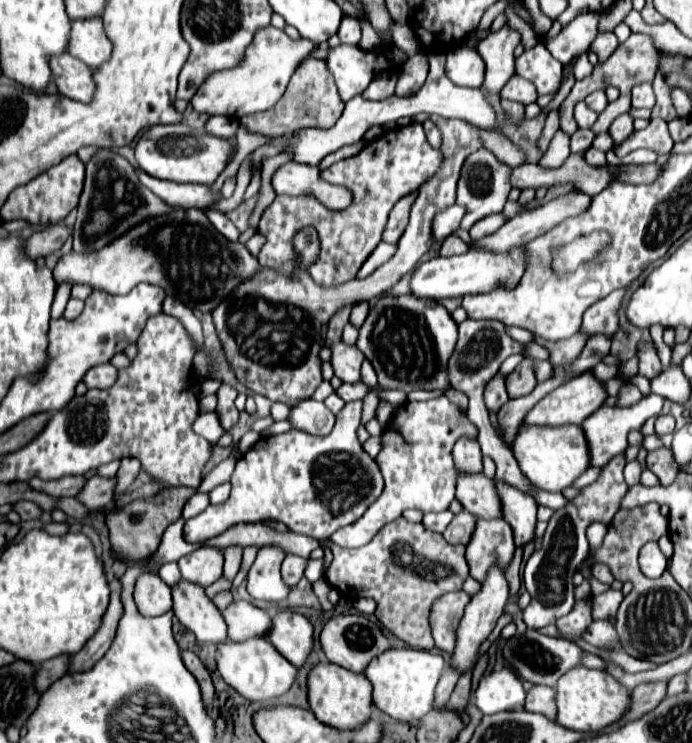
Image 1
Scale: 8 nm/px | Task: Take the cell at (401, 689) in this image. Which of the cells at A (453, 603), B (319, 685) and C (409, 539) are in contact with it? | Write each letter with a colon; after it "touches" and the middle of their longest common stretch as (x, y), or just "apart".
A: touches (440, 652)
B: touches (372, 689)
C: touches (418, 648)

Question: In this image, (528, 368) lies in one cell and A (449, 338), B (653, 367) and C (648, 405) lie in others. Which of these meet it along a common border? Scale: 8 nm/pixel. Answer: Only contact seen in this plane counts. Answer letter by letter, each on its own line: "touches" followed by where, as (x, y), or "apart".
A: apart
B: apart
C: apart

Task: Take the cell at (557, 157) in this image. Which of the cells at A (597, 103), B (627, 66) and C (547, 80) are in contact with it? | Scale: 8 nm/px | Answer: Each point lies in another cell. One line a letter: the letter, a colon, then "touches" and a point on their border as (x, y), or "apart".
A: apart
B: touches (564, 131)
C: apart

